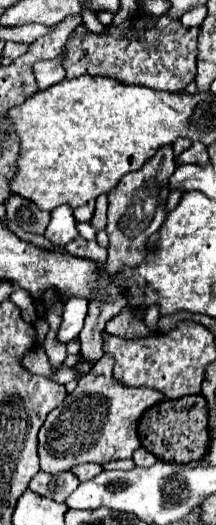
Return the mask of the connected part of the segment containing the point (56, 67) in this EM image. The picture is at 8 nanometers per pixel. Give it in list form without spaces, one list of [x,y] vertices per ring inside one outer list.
[[[62,58],[54,60],[40,60],[34,64],[34,76],[38,82],[40,90],[46,90],[48,86],[64,80],[64,68],[62,68]]]

